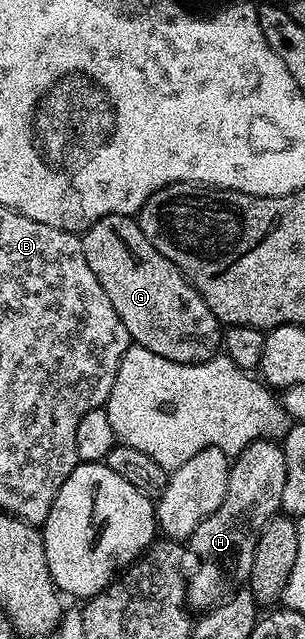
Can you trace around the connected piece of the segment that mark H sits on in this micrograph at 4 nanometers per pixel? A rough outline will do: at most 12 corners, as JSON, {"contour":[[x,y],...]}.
{"contour":[[235,456],[222,505],[194,529],[193,612],[247,584],[256,536],[280,511],[286,457]]}

